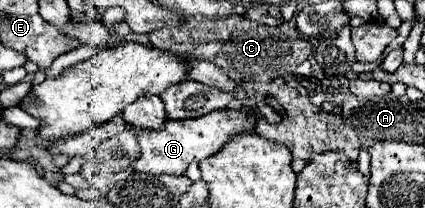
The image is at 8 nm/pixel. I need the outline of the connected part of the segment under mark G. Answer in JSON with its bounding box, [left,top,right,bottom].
[133,110,255,176]

